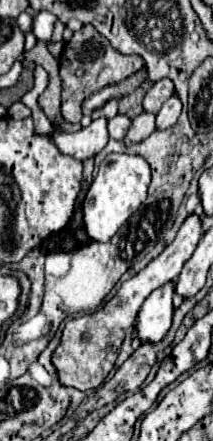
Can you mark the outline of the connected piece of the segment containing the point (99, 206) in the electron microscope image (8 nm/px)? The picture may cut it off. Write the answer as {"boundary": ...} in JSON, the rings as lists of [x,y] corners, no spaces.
{"boundary":[[[127,153],[107,155],[107,159],[99,165],[97,177],[93,179],[83,201],[83,225],[87,235],[99,243],[109,241],[147,199],[149,181],[151,181],[151,169],[139,155],[127,155]]]}

